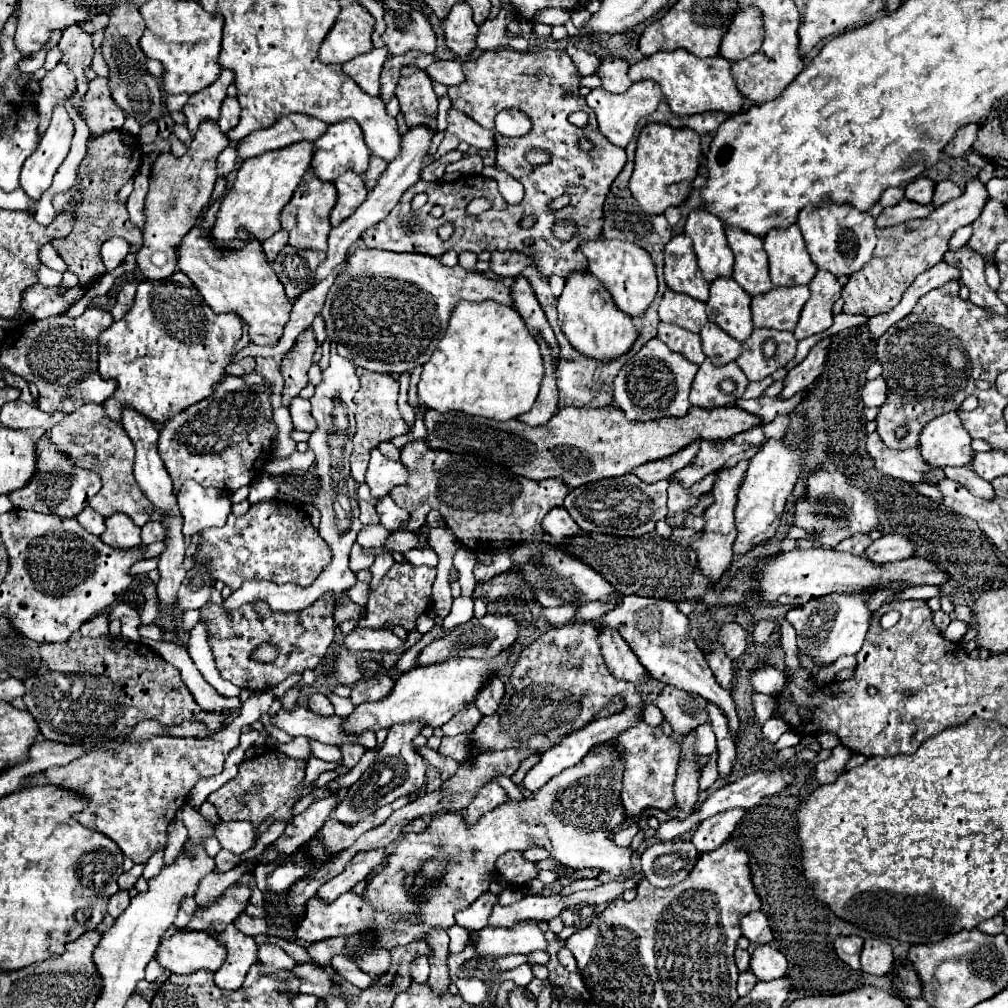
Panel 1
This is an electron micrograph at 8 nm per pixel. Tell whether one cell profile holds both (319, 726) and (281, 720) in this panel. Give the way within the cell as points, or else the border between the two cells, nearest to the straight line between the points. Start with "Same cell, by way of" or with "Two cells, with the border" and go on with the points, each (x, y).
Same cell, by way of (300, 723)

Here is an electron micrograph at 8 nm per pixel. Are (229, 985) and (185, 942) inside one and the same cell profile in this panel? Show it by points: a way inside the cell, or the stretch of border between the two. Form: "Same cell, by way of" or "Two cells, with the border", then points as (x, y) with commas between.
Two cells, with the border (214, 974), (224, 964), (227, 957), (226, 946), (223, 941), (217, 938), (217, 935)

